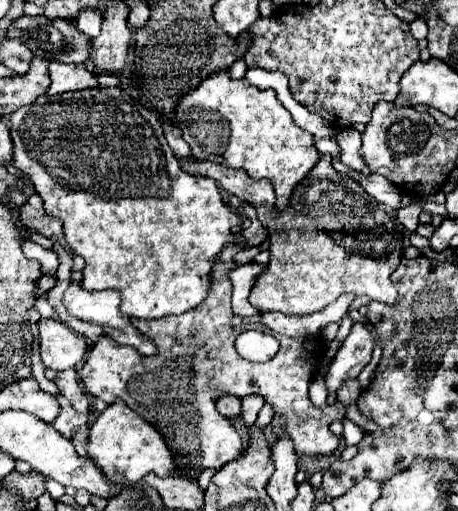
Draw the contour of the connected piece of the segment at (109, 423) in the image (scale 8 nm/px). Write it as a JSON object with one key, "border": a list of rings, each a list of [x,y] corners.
{"border":[[[120,398],[112,402],[92,424],[86,450],[90,458],[94,458],[96,464],[104,470],[104,474],[116,484],[138,486],[150,472],[154,472],[156,476],[178,476],[178,468],[174,466],[174,454],[166,446],[162,434],[132,408],[128,408]]]}

